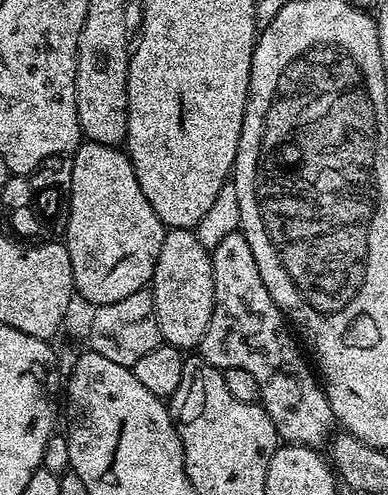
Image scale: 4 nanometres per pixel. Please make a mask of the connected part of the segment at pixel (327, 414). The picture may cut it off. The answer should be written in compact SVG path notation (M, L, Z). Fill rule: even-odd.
M237 229L225 231L222 234L222 241L213 247L211 254L214 307L210 324L207 325L199 344L201 358L222 369L226 367L247 369L247 373L255 376L255 381L261 390L260 404L271 417L277 430L277 438L282 444L294 443L304 447L324 448L335 431L333 410L328 397L325 396L325 388L315 374L306 352L304 350L301 352L297 348L298 340L290 324L275 305L275 301L271 301L271 293L267 293L267 285L263 285L263 277L259 277L259 265L255 265L255 256L251 254L251 245L247 245L247 237Z

